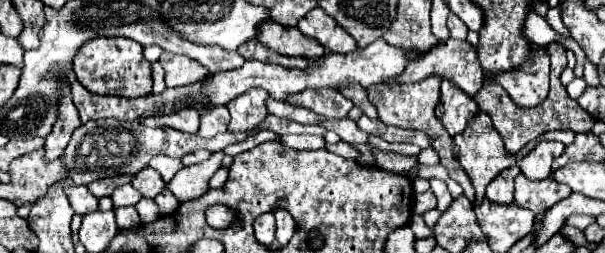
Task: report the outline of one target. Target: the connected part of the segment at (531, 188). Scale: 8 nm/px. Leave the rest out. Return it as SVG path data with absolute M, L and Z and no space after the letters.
M521 174L515 178L515 202L521 208L531 210L533 214L545 212L547 208L551 208L559 200L567 198L569 194L571 194L571 188L567 188L565 184L559 184L551 178L537 180L537 182L527 180Z

